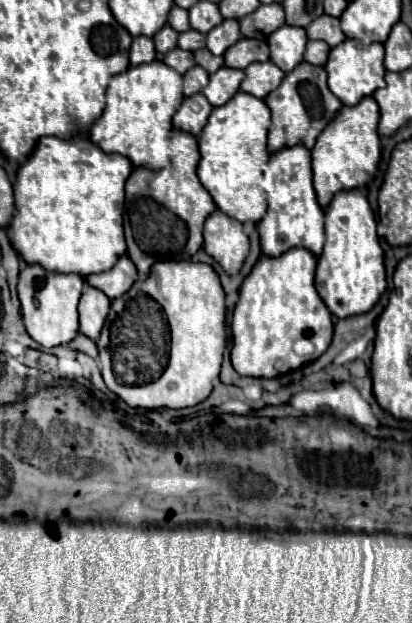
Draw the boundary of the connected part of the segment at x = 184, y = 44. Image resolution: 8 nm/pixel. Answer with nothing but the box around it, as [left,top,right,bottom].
[178,29,206,53]

